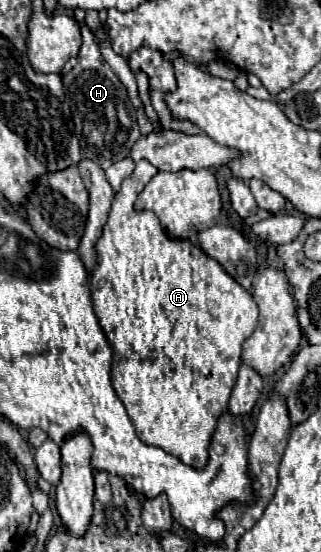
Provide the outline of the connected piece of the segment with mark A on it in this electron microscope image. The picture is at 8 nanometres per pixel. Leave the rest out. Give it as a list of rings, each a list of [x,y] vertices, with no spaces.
[[[139,161],[133,175],[123,181],[121,191],[115,193],[115,201],[113,201],[113,207],[109,211],[109,221],[103,227],[103,235],[95,245],[97,265],[95,265],[95,271],[91,275],[91,299],[93,299],[93,309],[95,309],[95,315],[99,319],[99,325],[101,325],[103,333],[113,349],[113,361],[111,361],[113,389],[115,389],[117,397],[121,399],[121,403],[125,405],[125,411],[127,411],[129,419],[133,421],[139,439],[147,445],[155,445],[155,447],[165,449],[167,453],[179,457],[185,465],[189,465],[193,469],[205,469],[205,465],[209,461],[207,449],[211,445],[211,437],[217,429],[219,417],[227,411],[227,401],[229,401],[233,385],[237,381],[237,371],[241,365],[241,345],[257,327],[257,305],[255,305],[253,297],[239,283],[235,283],[215,259],[207,257],[195,243],[191,243],[189,239],[181,241],[181,239],[169,237],[153,211],[135,211],[133,209],[137,195],[143,191],[143,187],[149,183],[149,179],[155,173],[157,173],[157,169],[149,161]]]

